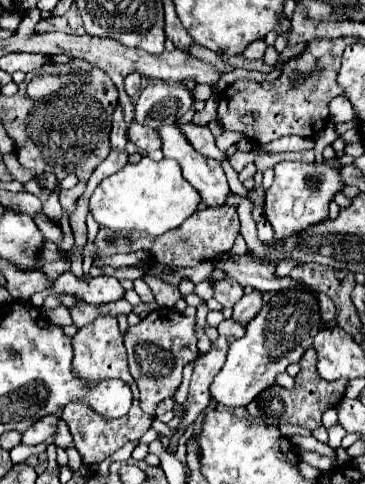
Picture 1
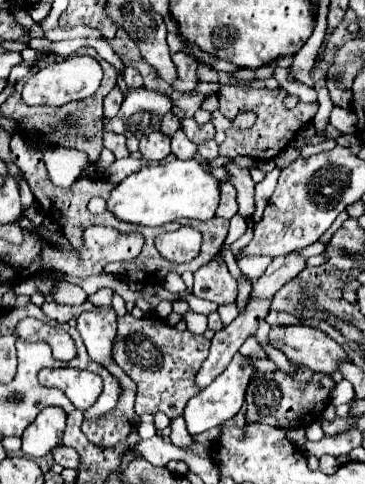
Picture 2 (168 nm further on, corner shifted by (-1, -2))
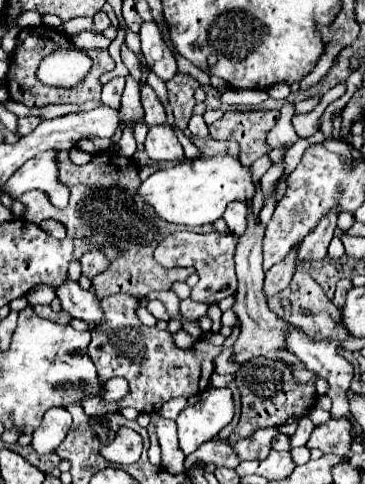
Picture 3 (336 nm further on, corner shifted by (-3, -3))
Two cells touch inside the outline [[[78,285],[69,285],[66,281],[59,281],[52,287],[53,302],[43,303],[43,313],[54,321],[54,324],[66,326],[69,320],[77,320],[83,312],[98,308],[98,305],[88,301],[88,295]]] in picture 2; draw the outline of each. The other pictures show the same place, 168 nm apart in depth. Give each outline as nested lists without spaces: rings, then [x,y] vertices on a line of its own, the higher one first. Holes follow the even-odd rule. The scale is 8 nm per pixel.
[[[59,279],[59,281],[52,287],[53,300],[57,304],[81,306],[88,301],[88,295],[78,285],[69,285],[66,281]]]
[[[48,301],[43,303],[43,313],[54,321],[54,324],[59,326],[66,326],[69,320],[77,320],[83,312],[91,311],[94,308],[98,308],[98,305],[92,304],[90,301],[86,301],[81,306],[68,306],[63,304],[57,304],[55,301]]]

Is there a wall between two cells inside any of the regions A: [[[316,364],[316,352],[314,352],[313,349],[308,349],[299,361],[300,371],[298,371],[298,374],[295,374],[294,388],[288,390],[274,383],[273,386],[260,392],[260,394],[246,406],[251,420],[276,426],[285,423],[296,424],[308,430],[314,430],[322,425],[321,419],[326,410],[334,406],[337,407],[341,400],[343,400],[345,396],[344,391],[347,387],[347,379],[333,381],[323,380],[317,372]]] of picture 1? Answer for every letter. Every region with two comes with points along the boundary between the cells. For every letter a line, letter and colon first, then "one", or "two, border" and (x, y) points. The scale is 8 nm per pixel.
A: one

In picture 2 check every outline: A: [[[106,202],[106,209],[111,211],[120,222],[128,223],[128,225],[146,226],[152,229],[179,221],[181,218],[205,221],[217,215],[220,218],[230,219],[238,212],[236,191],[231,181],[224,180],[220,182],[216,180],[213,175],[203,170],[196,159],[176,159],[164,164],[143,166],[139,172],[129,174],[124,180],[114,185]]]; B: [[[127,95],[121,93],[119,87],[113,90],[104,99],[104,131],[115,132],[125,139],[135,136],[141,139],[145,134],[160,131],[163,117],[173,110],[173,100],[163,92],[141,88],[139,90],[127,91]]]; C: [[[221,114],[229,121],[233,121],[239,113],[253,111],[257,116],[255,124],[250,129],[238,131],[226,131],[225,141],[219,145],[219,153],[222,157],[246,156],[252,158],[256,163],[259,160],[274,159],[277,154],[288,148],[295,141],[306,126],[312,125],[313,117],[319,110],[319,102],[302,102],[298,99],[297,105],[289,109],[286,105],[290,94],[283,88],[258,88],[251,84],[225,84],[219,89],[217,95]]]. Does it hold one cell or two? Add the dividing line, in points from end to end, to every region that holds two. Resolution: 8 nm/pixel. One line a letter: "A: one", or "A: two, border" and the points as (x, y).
A: two, border (219, 181), (219, 201), (215, 211), (216, 214)
B: two, border (125, 96), (122, 99), (118, 112), (111, 118), (104, 117)
C: one

